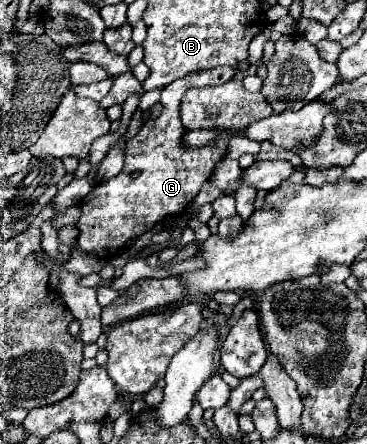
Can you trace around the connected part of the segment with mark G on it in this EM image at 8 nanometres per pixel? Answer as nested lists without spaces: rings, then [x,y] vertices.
[[[216,66],[210,70],[192,72],[180,80],[174,80],[162,90],[162,114],[156,120],[146,120],[140,132],[126,142],[124,168],[118,176],[100,182],[80,204],[82,216],[76,224],[78,246],[98,258],[110,258],[122,250],[128,242],[140,238],[154,224],[182,214],[202,184],[210,178],[214,166],[226,156],[226,150],[182,150],[178,138],[182,138],[180,100],[186,90],[206,86],[218,86],[234,76],[234,68]]]

